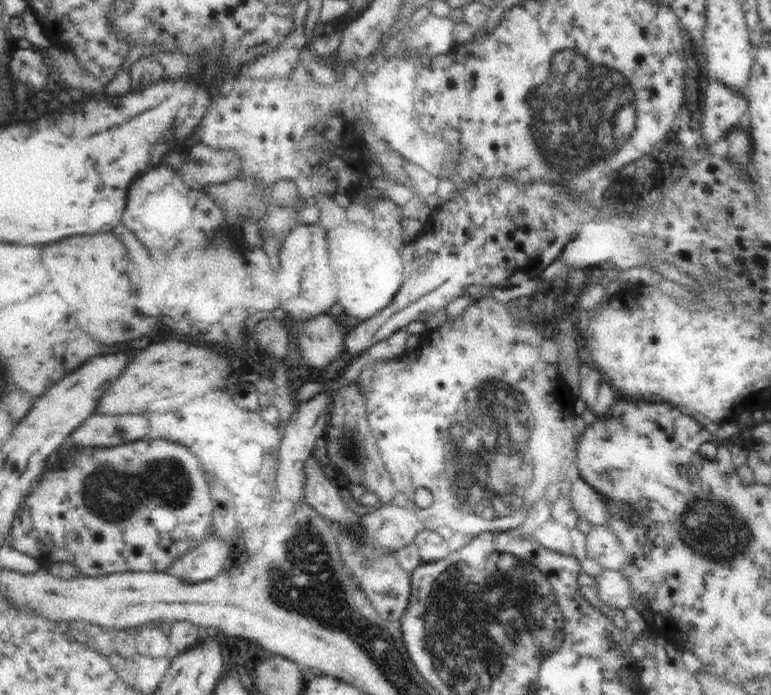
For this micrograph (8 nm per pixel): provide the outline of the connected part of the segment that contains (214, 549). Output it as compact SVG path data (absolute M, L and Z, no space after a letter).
M209 537L198 547L178 557L164 571L186 582L204 582L222 572L233 560L236 551L217 537Z

